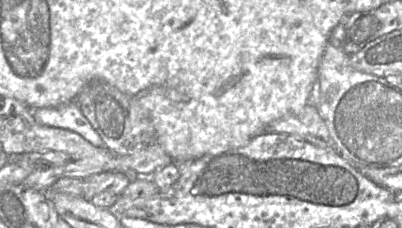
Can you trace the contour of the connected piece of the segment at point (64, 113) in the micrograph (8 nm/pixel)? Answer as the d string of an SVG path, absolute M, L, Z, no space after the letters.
M77 101L58 107L35 109L34 118L40 125L70 130L81 135L95 147L104 146L103 140L84 116Z

